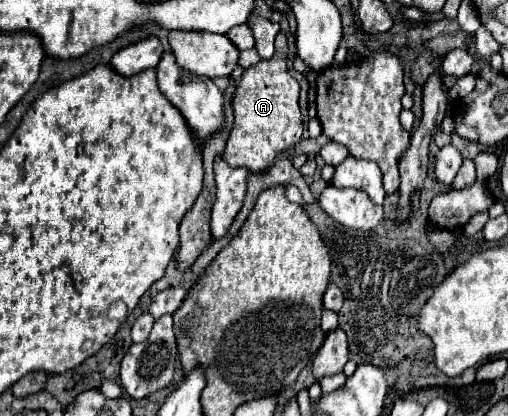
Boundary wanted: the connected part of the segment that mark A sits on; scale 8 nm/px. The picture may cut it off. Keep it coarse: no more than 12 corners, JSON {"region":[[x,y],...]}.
{"region":[[287,36],[233,92],[223,160],[263,172],[303,134]]}

